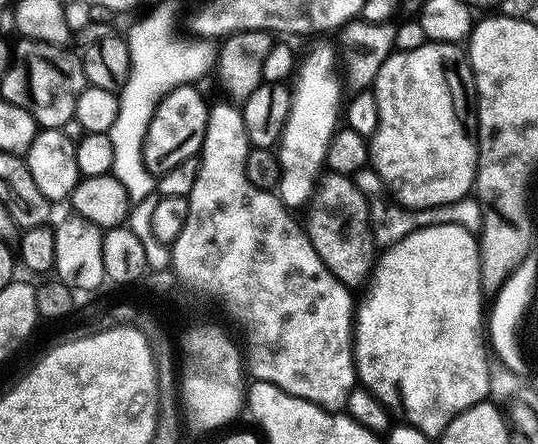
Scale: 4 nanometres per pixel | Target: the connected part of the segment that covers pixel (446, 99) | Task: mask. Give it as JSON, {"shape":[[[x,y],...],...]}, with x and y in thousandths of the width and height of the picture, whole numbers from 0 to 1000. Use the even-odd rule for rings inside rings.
{"shape":[[[794,97],[773,106],[773,115],[751,115],[749,119],[732,115],[717,131],[717,140],[706,151],[706,160],[699,169],[691,207],[703,248],[706,250],[706,268],[703,284],[695,297],[695,306],[686,311],[684,324],[688,329],[686,369],[691,374],[695,387],[706,394],[706,403],[716,412],[719,428],[729,437],[730,450],[738,453],[742,462],[753,462],[758,471],[801,471],[812,462],[836,462],[842,453],[857,453],[861,444],[868,441],[879,428],[881,399],[888,390],[888,320],[866,293],[866,261],[875,261],[877,245],[866,234],[875,234],[877,227],[877,194],[881,189],[881,164],[874,155],[874,140],[864,117],[857,119],[857,108],[851,101],[823,101],[820,97]]]}

